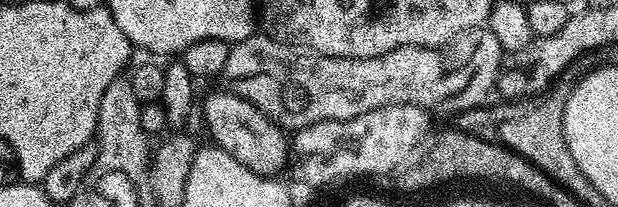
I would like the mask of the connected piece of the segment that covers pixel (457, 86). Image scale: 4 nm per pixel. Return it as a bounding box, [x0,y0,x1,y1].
[220,27,503,131]

